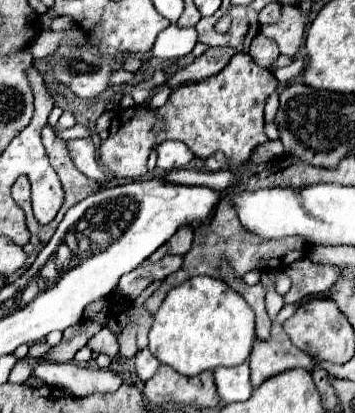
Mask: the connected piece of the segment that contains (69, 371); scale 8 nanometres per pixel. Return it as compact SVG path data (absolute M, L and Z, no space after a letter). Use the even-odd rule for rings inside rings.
M36 361L34 363L34 377L42 379L46 385L64 385L76 397L88 397L92 393L114 393L122 385L122 379L104 369L88 369L72 363L50 363L50 361Z

